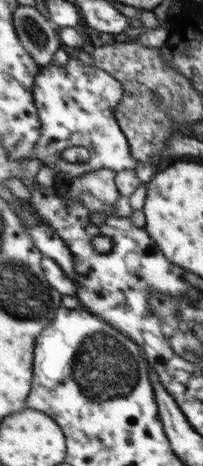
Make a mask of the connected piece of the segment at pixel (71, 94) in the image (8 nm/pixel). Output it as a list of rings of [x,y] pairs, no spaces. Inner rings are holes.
[[[70,58],[66,65],[50,64],[42,68],[34,81],[33,98],[42,129],[33,157],[40,159],[44,166],[54,168],[57,173],[64,173],[70,181],[87,171],[103,167],[114,172],[135,170],[136,158],[131,154],[128,140],[114,117],[114,109],[124,96],[120,81],[94,65],[84,65],[77,58]],[[68,147],[85,147],[90,159],[82,163],[62,160],[62,152]]]

